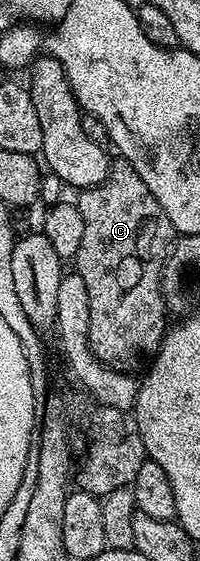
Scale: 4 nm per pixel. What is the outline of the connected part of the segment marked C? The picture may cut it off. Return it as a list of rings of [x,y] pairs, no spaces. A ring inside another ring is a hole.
[[[125,161],[111,162],[108,177],[100,185],[79,190],[77,195],[76,206],[84,217],[84,237],[76,256],[76,271],[88,289],[90,347],[100,362],[109,365],[117,364],[117,359],[124,358],[129,351],[153,352],[168,329],[168,312],[162,299],[162,262],[172,246],[175,229],[156,197],[148,193],[140,173]]]

